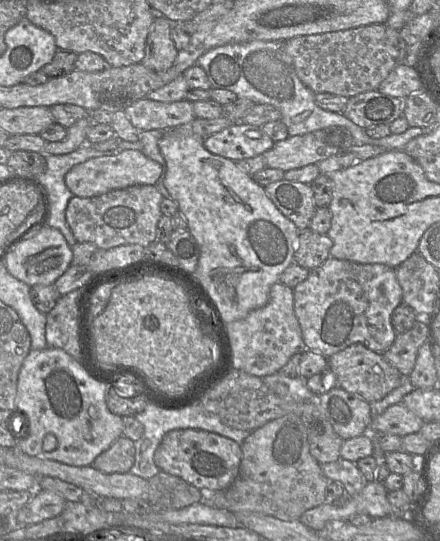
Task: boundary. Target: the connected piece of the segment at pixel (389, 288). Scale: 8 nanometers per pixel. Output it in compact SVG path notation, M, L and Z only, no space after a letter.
M331 256L319 267L310 270L308 277L293 288L294 312L299 321L303 341L308 350L326 358L354 343L383 353L393 344L395 332L391 316L394 309L402 303L403 290L396 279L395 269L381 263L361 264Z

